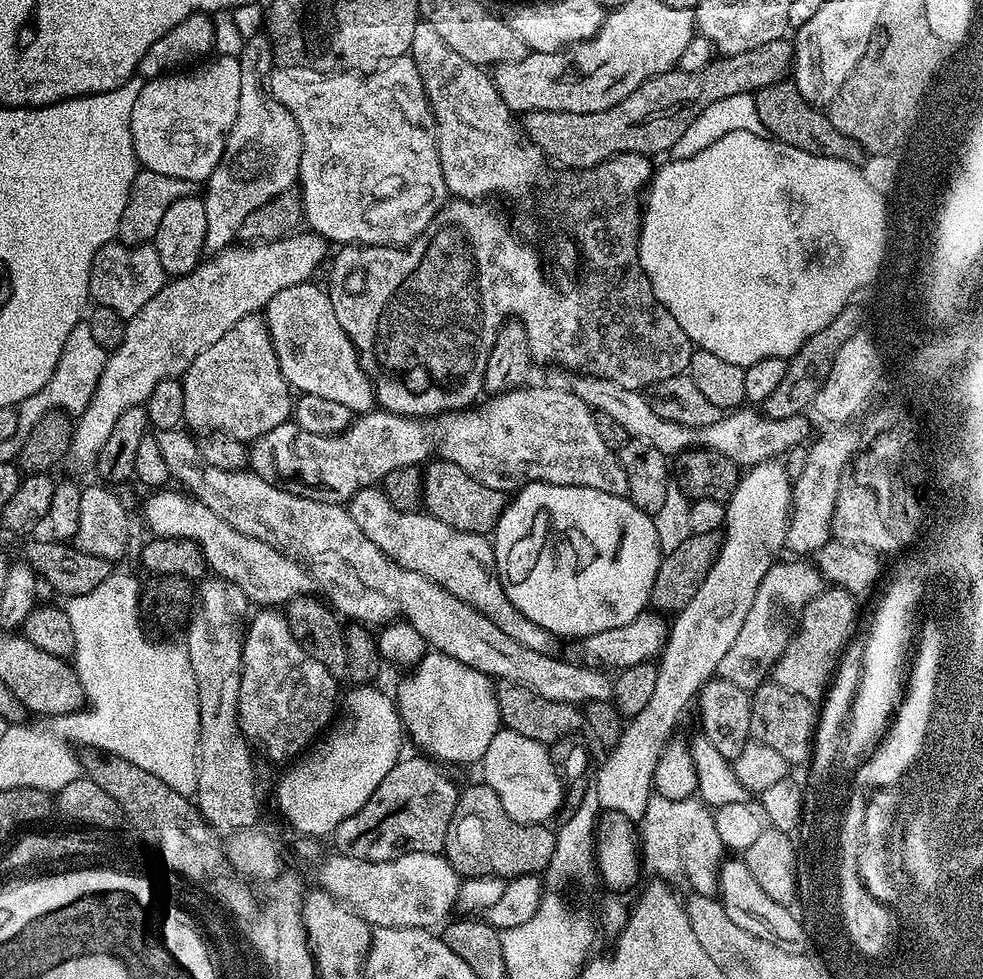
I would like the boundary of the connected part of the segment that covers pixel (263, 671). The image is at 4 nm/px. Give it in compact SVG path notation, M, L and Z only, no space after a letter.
M264 606L259 609L260 612L247 625L246 633L243 635L243 656L241 658L241 692L240 692L240 727L243 733L248 737L253 745L261 744L264 752L272 760L288 760L292 762L297 759L333 723L334 717L338 712L338 692L336 696L337 677L330 674L330 670L326 670L326 666L322 666L322 662L318 662L314 658L310 658L310 654L304 649L301 640L296 637L290 630L287 615L283 611L277 610L272 606Z

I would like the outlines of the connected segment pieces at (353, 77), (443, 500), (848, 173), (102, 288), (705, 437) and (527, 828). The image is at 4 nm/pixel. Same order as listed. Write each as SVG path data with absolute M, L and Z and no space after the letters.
M405 54L381 64L375 72L357 74L355 72L337 72L320 74L309 68L295 68L289 64L273 67L271 76L266 81L269 91L298 122L302 134L302 158L300 159L300 178L298 191L304 201L304 220L311 231L323 236L328 242L337 240L337 245L373 244L374 246L407 246L424 235L432 227L441 208L448 203L450 193L446 186L446 178L442 176L442 162L438 156L436 145L436 119L432 116L432 107L428 101L426 90L422 86L422 78L418 74L418 66L414 66L411 55Z
M443 458L433 459L423 469L423 473L423 507L428 515L446 522L446 526L454 526L454 530L481 534L495 533L496 523L502 518L506 507L505 493L494 490L490 486L482 486L482 482L466 474L466 470Z
M737 130L727 133L689 160L672 158L669 161L669 164L661 168L659 165L655 169L646 189L640 218L640 265L646 278L650 278L658 302L662 302L662 306L674 314L678 326L686 330L699 351L714 354L725 362L734 362L734 366L742 369L754 362L762 362L762 358L791 358L811 336L822 330L822 326L830 326L830 322L834 322L834 318L838 318L838 314L849 307L851 300L848 299L861 291L864 280L876 280L876 268L886 264L884 238L890 232L889 209L884 209L884 200L879 190L859 172L861 169L857 165L848 160L815 156L806 150L784 144L781 140Z
M119 242L105 244L92 263L90 286L91 299L101 308L109 308L119 316L129 318L138 315L166 284L166 273L162 258L158 258L155 247L129 246Z
M552 370L546 380L547 387L566 390L582 402L586 402L593 413L610 414L622 425L622 430L634 440L641 440L654 450L663 452L672 458L688 448L703 446L713 448L718 454L726 454L737 466L751 466L762 464L765 460L783 457L783 452L796 448L804 439L807 441L808 420L807 415L791 416L790 418L770 418L756 410L732 410L721 415L718 422L705 428L691 428L682 426L678 422L670 422L654 414L647 395L643 391L626 390L626 386L618 386L618 382L610 382L606 378L582 376L567 370Z
M477 782L461 791L454 806L454 818L450 818L450 830L446 830L446 842L442 855L454 866L461 878L470 876L502 876L505 881L514 880L517 876L535 876L543 873L543 868L554 861L556 833L547 823L523 824L514 822L502 806L502 798L486 783Z

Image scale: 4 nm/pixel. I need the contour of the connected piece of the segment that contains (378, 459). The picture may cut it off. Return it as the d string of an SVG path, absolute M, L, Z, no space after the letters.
M373 410L357 415L346 431L337 436L310 434L289 422L274 426L250 444L250 468L270 486L310 498L314 502L347 505L363 488L379 485L390 470L402 466L420 466L433 459L438 440L424 418L399 416Z

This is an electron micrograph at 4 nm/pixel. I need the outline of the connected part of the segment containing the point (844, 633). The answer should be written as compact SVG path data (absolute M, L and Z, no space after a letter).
M828 586L819 592L800 613L798 627L787 650L776 659L776 667L770 673L774 683L794 694L802 694L802 698L807 700L823 701L833 682L844 647L856 629L856 604L857 597L844 588Z

